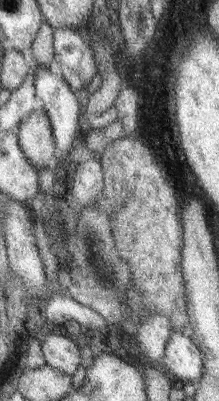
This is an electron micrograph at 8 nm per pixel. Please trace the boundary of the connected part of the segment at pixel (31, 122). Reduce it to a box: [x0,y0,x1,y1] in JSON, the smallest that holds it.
[17,112,56,171]

